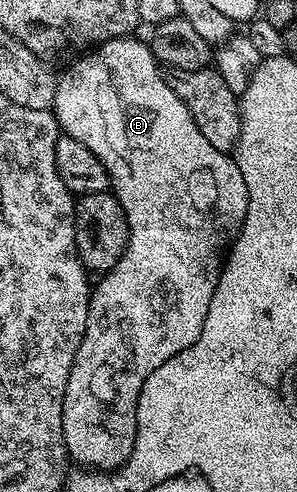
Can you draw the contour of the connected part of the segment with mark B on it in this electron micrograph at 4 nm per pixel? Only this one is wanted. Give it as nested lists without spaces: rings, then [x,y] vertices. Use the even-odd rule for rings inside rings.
[[[132,35],[128,36],[116,36],[114,40],[106,40],[105,43],[96,45],[92,50],[84,53],[80,58],[74,59],[72,63],[68,65],[69,68],[65,73],[60,73],[57,81],[57,89],[55,90],[55,102],[51,109],[54,116],[57,117],[57,123],[60,131],[64,135],[75,138],[75,142],[83,142],[83,146],[87,146],[87,150],[91,150],[95,154],[95,158],[99,158],[99,162],[103,162],[103,166],[109,171],[109,179],[111,181],[111,191],[116,196],[119,206],[123,206],[125,211],[125,217],[127,218],[127,226],[129,227],[129,241],[125,247],[125,252],[119,258],[119,262],[110,272],[104,273],[100,277],[101,280],[96,281],[95,287],[92,289],[89,298],[89,313],[87,314],[87,326],[85,327],[85,333],[83,338],[79,342],[77,347],[77,353],[75,354],[75,362],[71,366],[71,374],[67,378],[67,390],[65,391],[65,397],[63,398],[63,438],[65,439],[65,451],[68,459],[73,460],[77,464],[86,464],[86,469],[96,470],[101,474],[109,474],[114,470],[120,469],[126,461],[129,460],[131,450],[135,446],[135,434],[137,433],[137,399],[139,394],[143,390],[143,382],[147,382],[147,378],[155,370],[159,370],[159,366],[163,366],[163,362],[167,362],[167,358],[175,358],[175,354],[179,354],[183,350],[187,350],[191,345],[199,338],[199,334],[203,334],[203,322],[207,322],[207,310],[211,306],[211,298],[215,294],[215,286],[217,285],[217,279],[221,277],[221,270],[223,267],[223,261],[227,256],[227,249],[232,245],[233,241],[237,239],[237,235],[241,232],[241,227],[245,221],[245,215],[247,214],[247,206],[249,205],[249,199],[247,198],[247,182],[243,182],[243,174],[239,174],[239,166],[236,159],[229,152],[220,152],[215,150],[215,146],[211,146],[211,142],[207,142],[207,138],[203,138],[203,130],[199,130],[199,126],[195,126],[195,118],[191,118],[191,110],[184,104],[179,98],[179,94],[173,89],[172,83],[168,79],[164,80],[161,77],[163,72],[162,65],[158,63],[156,57],[153,56],[152,50],[148,43],[141,40],[133,40]]]

